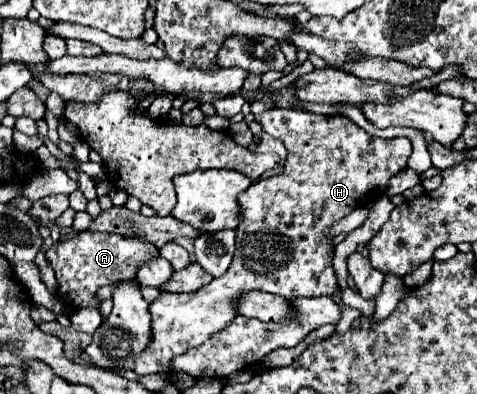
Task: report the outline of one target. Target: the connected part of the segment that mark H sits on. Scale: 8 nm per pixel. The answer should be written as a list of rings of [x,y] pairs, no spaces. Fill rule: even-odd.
[[[275,107],[255,115],[255,121],[263,127],[263,131],[283,141],[283,145],[287,147],[289,153],[285,167],[275,177],[259,179],[255,183],[255,191],[251,183],[249,189],[237,197],[239,227],[235,237],[235,259],[229,265],[227,273],[193,293],[161,293],[149,305],[153,343],[149,343],[149,347],[141,351],[141,355],[137,355],[137,363],[133,367],[137,375],[165,371],[173,357],[185,353],[191,347],[199,347],[215,331],[221,331],[237,315],[233,305],[235,299],[245,291],[259,289],[273,295],[281,295],[285,299],[333,295],[335,291],[339,291],[339,283],[331,267],[333,243],[323,239],[327,227],[331,227],[339,219],[339,215],[349,215],[353,209],[365,207],[375,195],[383,195],[389,185],[389,179],[407,167],[407,159],[411,155],[411,141],[407,137],[371,137],[343,115],[317,115]]]

